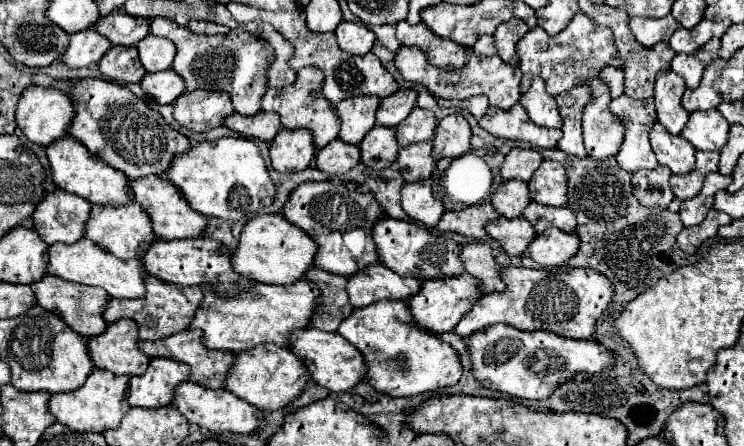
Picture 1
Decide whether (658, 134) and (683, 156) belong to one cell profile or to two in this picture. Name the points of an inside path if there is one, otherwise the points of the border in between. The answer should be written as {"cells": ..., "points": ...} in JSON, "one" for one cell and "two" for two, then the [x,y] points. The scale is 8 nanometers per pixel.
{"cells":"one","points":[[679,156]]}

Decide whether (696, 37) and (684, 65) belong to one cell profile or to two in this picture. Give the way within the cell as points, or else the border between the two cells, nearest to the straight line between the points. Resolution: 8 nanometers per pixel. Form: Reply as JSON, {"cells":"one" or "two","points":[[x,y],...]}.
{"cells":"two","points":[[676,53],[685,53],[686,55],[693,55],[697,50],[699,50],[699,48],[705,47],[705,44],[708,44],[712,39],[720,39]]}

